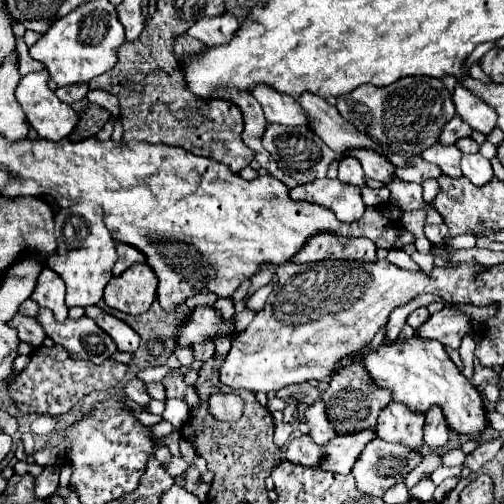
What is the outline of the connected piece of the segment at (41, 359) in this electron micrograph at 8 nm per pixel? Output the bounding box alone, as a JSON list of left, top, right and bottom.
[8,346,128,416]

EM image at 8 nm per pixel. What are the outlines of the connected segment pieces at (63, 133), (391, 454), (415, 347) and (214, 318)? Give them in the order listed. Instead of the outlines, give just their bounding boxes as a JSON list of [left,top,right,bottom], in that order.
[[16,70,80,142],[352,438,420,496],[350,338,490,438],[176,306,238,348]]

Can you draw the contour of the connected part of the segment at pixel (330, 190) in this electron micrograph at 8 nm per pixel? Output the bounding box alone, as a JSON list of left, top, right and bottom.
[290,178,366,222]

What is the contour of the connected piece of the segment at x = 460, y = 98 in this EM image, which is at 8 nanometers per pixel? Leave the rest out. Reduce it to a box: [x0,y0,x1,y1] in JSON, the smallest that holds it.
[452,82,496,134]

